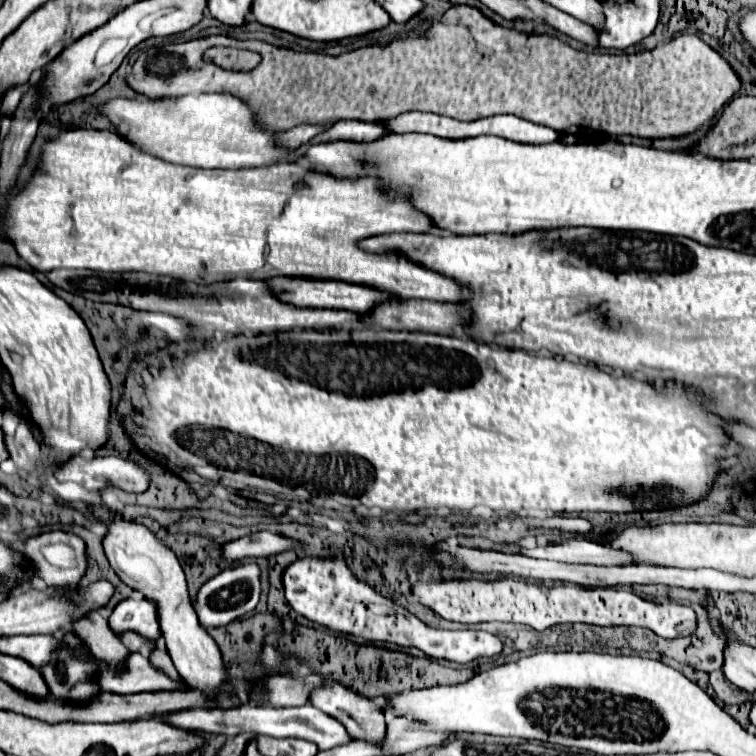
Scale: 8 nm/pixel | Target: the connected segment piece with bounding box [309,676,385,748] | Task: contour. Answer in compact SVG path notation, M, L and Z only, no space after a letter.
M321 676L321 684L311 690L309 702L315 708L323 710L325 714L335 716L341 724L345 724L345 728L349 730L349 734L355 740L365 740L365 742L371 742L371 744L383 748L383 744L385 744L385 716L383 716L383 710L381 710L381 700L361 696L361 694L353 692L351 688L343 686L341 682L333 680L329 676Z

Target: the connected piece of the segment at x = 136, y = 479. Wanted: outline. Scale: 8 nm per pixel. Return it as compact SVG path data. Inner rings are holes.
M77 456L55 468L55 478L59 482L77 482L87 490L105 490L113 486L133 494L145 492L151 484L151 474L139 462L121 456L95 456L93 460Z

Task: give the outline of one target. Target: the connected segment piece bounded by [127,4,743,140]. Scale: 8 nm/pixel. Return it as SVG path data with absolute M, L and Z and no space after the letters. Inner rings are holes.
M467 4L447 10L445 16L433 22L423 36L403 36L391 40L387 46L365 46L339 56L295 52L261 40L235 40L229 36L207 36L183 44L165 44L161 48L149 48L137 58L133 72L127 74L127 84L147 98L229 92L251 104L259 118L265 120L267 128L277 130L289 130L301 124L327 126L341 120L385 122L399 114L419 110L465 122L493 114L513 114L563 134L587 134L589 138L631 134L651 140L679 138L701 130L717 118L723 106L743 86L731 64L695 34L681 34L639 54L591 54L575 50L549 34L527 34L499 26L481 10ZM207 46L255 50L261 54L261 62L247 72L223 70L213 62L203 60L203 50L207 50Z

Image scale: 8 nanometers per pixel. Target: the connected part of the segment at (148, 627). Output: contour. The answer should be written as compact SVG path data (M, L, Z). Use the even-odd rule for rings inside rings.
M149 598L123 600L109 616L109 626L119 634L133 630L149 640L157 640L161 636L161 626L157 624L157 602Z

